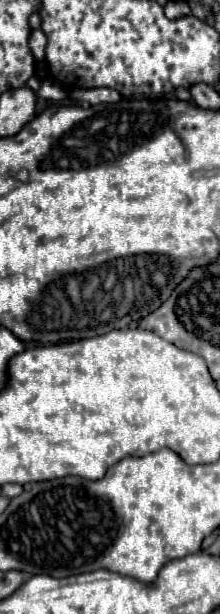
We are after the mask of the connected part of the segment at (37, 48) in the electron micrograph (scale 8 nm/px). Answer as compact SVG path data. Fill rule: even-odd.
M34 29L32 35L30 35L30 49L32 49L32 55L34 55L38 61L44 59L46 43L48 43L48 39L46 39L44 31L42 31L42 29Z

